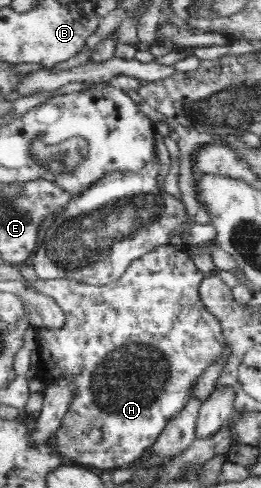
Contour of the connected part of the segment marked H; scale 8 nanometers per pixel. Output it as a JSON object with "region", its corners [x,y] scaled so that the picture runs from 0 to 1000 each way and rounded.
{"region":[[[644,496],[628,502],[594,506],[559,523],[525,529],[494,543],[494,551],[444,578],[406,584],[322,582],[291,572],[146,572],[134,580],[134,594],[153,605],[176,605],[245,635],[253,643],[253,666],[238,674],[192,676],[169,668],[134,672],[134,705],[149,723],[146,748],[149,762],[138,775],[157,779],[172,797],[184,789],[215,789],[238,777],[272,785],[272,816],[261,842],[241,850],[226,877],[203,889],[195,900],[199,918],[211,920],[261,951],[352,955],[387,963],[452,961],[490,957],[521,943],[548,941],[605,893],[621,887],[632,871],[690,846],[690,840],[720,826],[720,816],[743,799],[755,773],[797,752],[854,717],[866,695],[847,680],[839,658],[782,629],[762,611],[762,584],[782,572],[774,555],[759,555],[751,543],[728,531],[716,508],[667,504],[667,498]]]}

